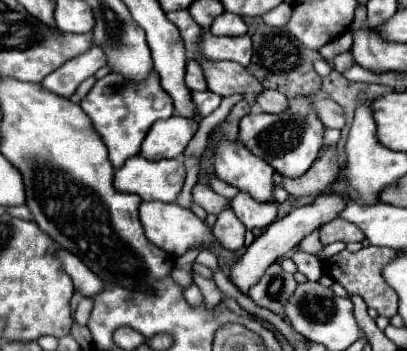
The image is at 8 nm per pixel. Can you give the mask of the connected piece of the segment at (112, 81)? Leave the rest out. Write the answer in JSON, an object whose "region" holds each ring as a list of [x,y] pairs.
{"region":[[[109,72],[107,76],[99,78],[89,94],[81,100],[81,108],[91,118],[93,128],[101,134],[105,146],[109,148],[113,168],[121,168],[127,158],[139,154],[141,142],[151,124],[161,118],[171,118],[175,110],[171,96],[159,84],[157,72],[149,72],[149,76],[143,80],[129,80],[119,72]]]}

